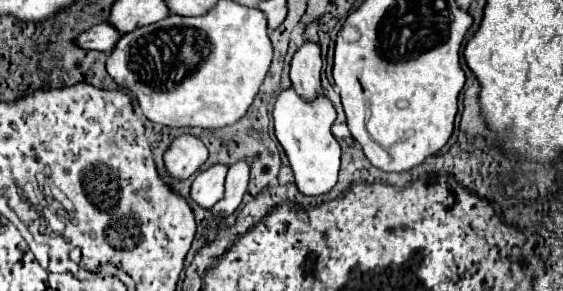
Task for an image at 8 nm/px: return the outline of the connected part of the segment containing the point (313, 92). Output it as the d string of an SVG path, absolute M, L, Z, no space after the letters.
M303 44L291 62L291 84L295 92L311 102L323 94L321 86L321 50L319 44Z

